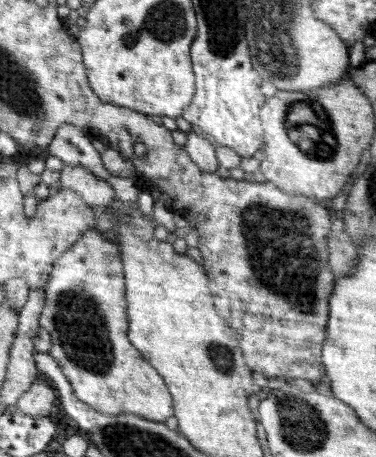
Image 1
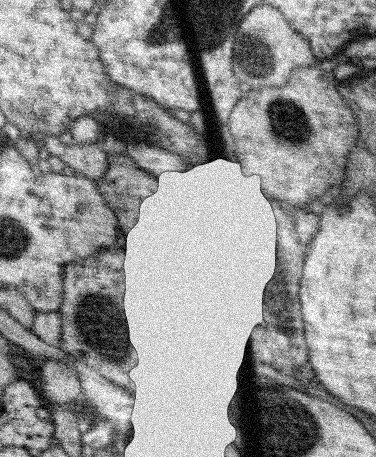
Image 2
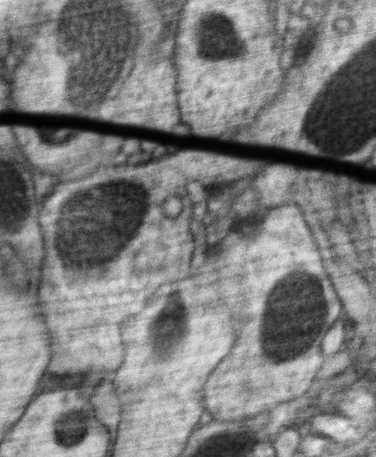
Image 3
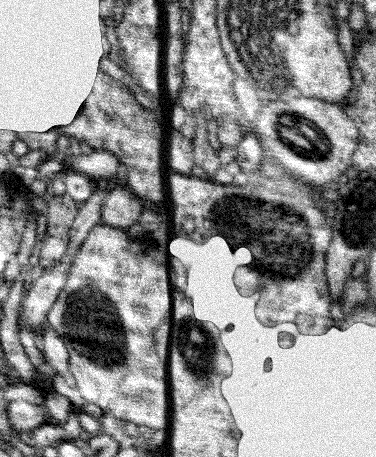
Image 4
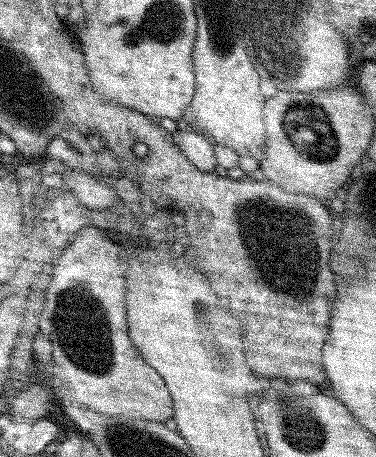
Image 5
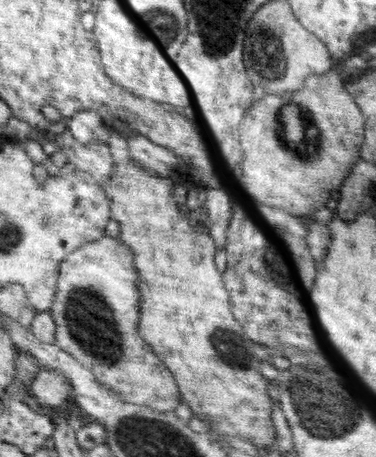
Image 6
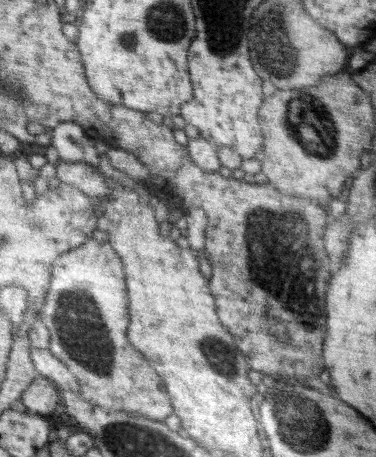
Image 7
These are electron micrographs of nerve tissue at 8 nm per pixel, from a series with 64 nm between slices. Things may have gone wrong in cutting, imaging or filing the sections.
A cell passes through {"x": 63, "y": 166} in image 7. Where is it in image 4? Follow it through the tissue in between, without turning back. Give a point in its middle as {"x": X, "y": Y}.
{"x": 120, "y": 208}

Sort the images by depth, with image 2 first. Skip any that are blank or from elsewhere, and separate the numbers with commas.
2, 6, 7, 1, 5, 3, 4

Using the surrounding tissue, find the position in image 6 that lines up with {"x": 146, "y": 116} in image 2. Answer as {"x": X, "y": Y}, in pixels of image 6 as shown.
{"x": 144, "y": 110}

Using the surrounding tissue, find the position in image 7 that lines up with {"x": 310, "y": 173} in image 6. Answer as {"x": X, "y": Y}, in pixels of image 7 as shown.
{"x": 325, "y": 164}

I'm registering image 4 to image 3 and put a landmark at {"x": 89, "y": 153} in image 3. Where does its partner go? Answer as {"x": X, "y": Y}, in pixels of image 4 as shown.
{"x": 274, "y": 171}

